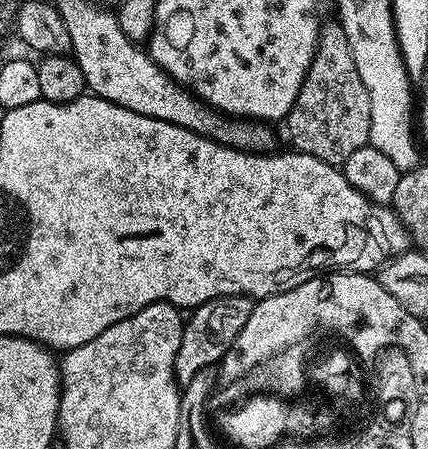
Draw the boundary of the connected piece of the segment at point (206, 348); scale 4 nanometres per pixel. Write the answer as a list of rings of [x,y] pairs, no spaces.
[[[217,297],[193,310],[185,318],[180,351],[176,353],[174,376],[179,382],[188,382],[198,371],[217,366],[228,347],[232,347],[236,335],[244,331],[244,323],[248,323],[248,315],[252,315],[254,307],[255,302],[249,297]]]

